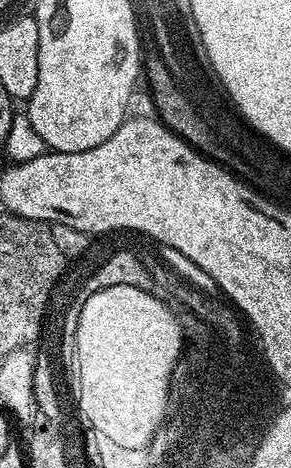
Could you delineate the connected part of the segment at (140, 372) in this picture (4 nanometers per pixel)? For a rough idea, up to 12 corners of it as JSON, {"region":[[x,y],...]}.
{"region":[[135,286],[91,294],[80,415],[151,442],[182,321]]}

